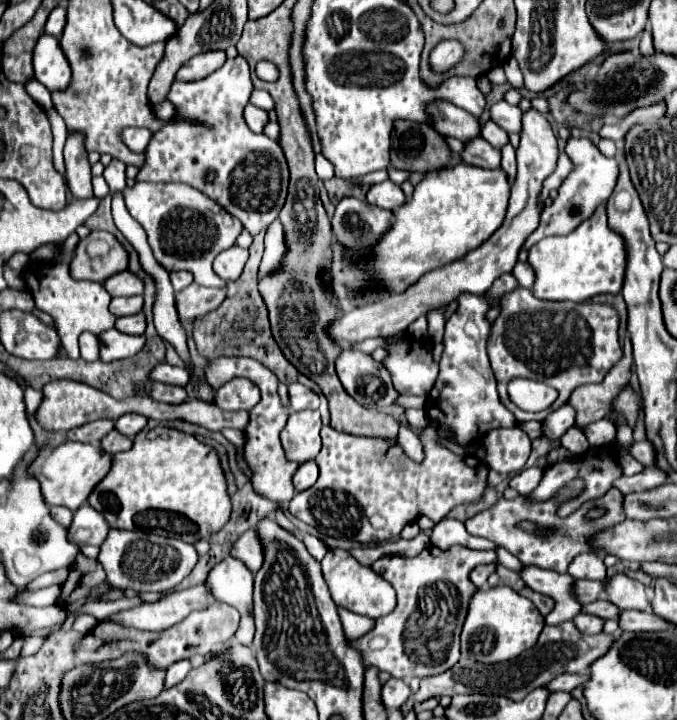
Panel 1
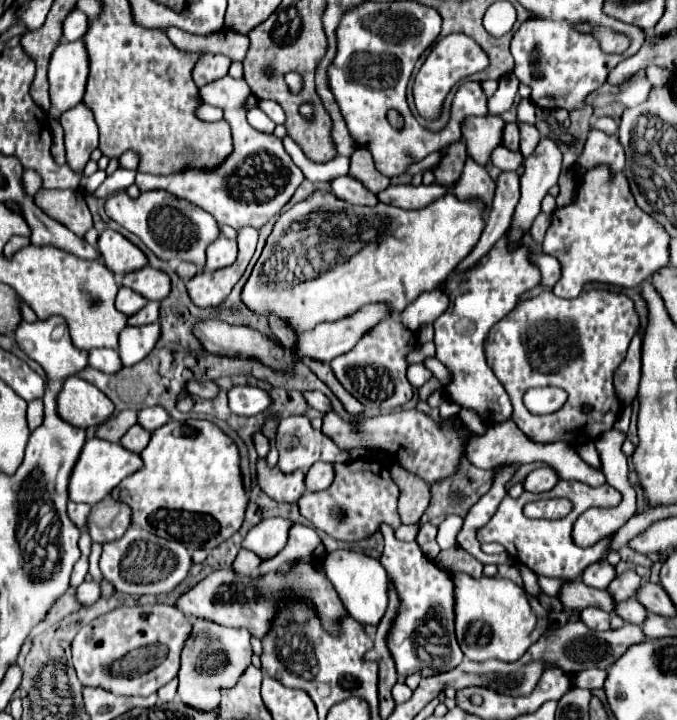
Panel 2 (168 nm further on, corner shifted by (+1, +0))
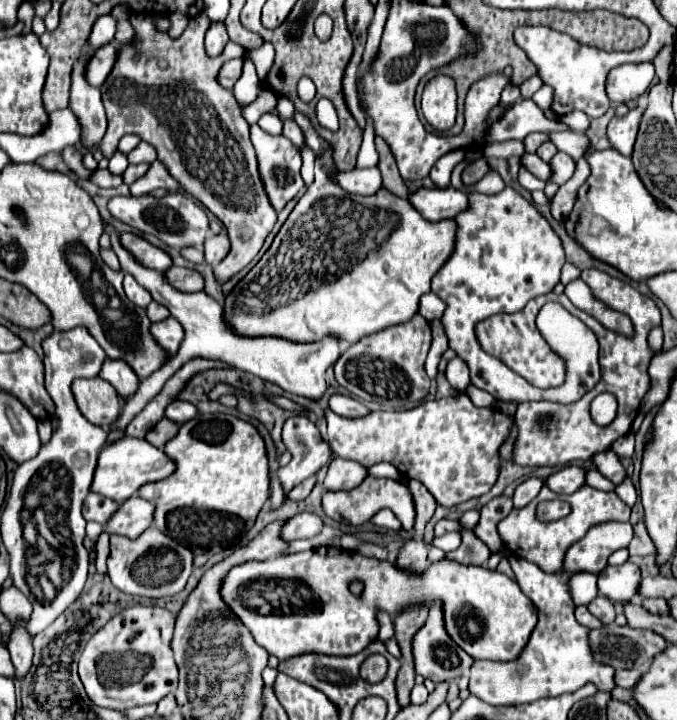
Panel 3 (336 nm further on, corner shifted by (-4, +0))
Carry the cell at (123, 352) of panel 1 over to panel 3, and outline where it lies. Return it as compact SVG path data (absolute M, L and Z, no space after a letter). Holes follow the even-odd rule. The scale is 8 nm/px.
M168 317L164 321L158 321L152 325L152 335L156 337L156 341L170 353L176 355L176 351L180 349L180 339L184 339L184 329L180 327L180 323L176 323L176 319Z

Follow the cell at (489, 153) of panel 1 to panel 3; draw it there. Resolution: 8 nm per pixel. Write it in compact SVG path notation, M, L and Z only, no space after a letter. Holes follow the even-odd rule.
M526 153L526 155L520 159L520 163L526 165L526 169L528 169L532 175L536 175L538 179L542 179L542 181L548 181L548 179L552 177L552 167L550 167L548 163L544 163L542 159L538 159L538 155Z

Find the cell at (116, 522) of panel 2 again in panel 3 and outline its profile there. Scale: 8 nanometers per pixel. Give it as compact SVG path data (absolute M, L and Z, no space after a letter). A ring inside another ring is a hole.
M134 495L128 501L124 501L120 509L112 515L112 519L106 525L106 531L136 539L154 523L152 513L154 513L152 503Z

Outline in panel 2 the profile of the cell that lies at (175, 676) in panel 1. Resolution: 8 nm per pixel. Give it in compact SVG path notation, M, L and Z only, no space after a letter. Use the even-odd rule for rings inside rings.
M171 679L171 683L163 685L163 687L157 691L157 695L159 695L161 701L173 701L175 695L177 695L177 679Z

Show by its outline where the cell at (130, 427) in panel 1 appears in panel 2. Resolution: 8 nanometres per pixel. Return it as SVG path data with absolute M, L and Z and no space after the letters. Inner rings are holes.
M149 407L149 409L137 411L137 425L147 427L147 431L159 429L167 419L169 419L169 415L161 407Z

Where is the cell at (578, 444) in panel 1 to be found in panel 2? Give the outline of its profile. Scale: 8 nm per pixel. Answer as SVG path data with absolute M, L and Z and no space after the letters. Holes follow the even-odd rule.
M583 443L583 445L579 445L579 447L577 447L577 453L581 455L581 459L583 459L585 463L589 463L591 467L597 467L597 469L599 469L599 455L597 455L593 443Z

